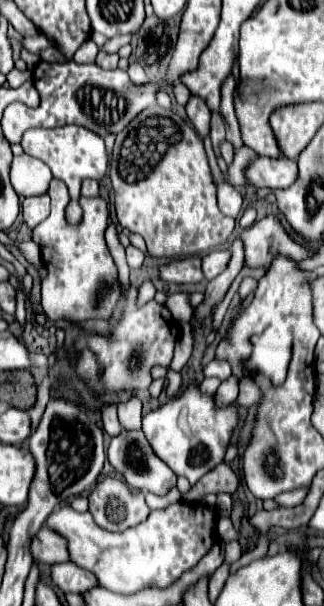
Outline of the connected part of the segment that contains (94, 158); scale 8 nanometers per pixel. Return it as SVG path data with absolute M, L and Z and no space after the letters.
M65 125L65 127L55 127L55 129L29 129L23 135L21 145L27 155L41 159L51 169L53 177L61 179L69 187L73 205L77 205L83 179L101 181L107 173L107 153L105 153L103 139L79 125Z

